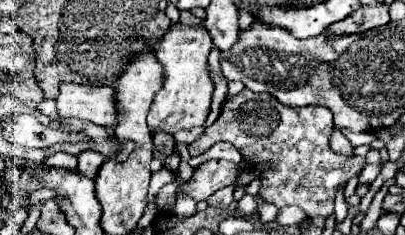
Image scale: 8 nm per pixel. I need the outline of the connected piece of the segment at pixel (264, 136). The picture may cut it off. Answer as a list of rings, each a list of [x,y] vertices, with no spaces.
[[[244,89],[236,97],[228,97],[228,101],[222,105],[222,113],[210,127],[204,129],[204,133],[188,145],[190,155],[202,155],[210,149],[210,145],[218,141],[232,143],[244,159],[254,159],[256,169],[266,163],[266,169],[258,175],[262,181],[260,195],[266,197],[268,203],[274,203],[276,207],[296,205],[300,207],[308,217],[328,217],[334,211],[334,195],[340,185],[344,185],[350,177],[354,177],[364,167],[364,157],[346,157],[330,147],[330,135],[332,135],[332,111],[322,105],[306,105],[306,107],[288,107],[282,105],[276,97],[270,97],[268,93],[252,93],[250,89]]]

